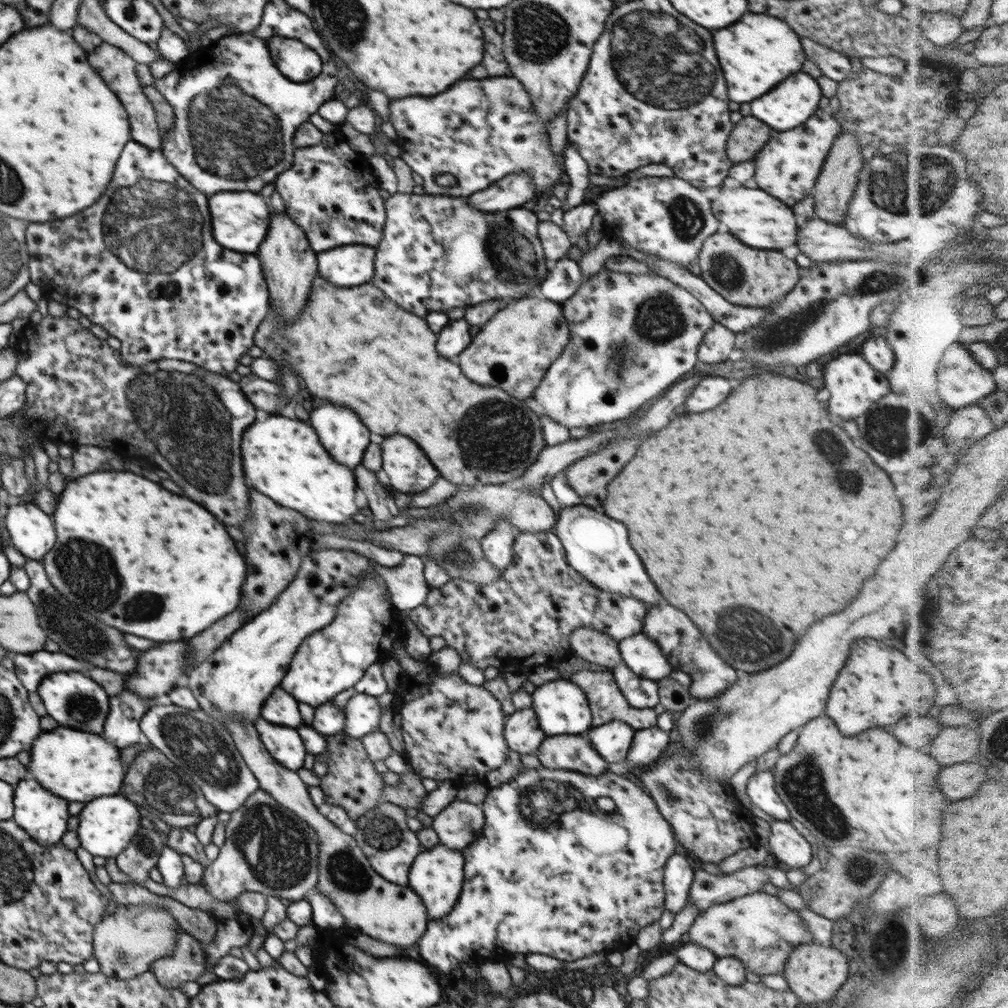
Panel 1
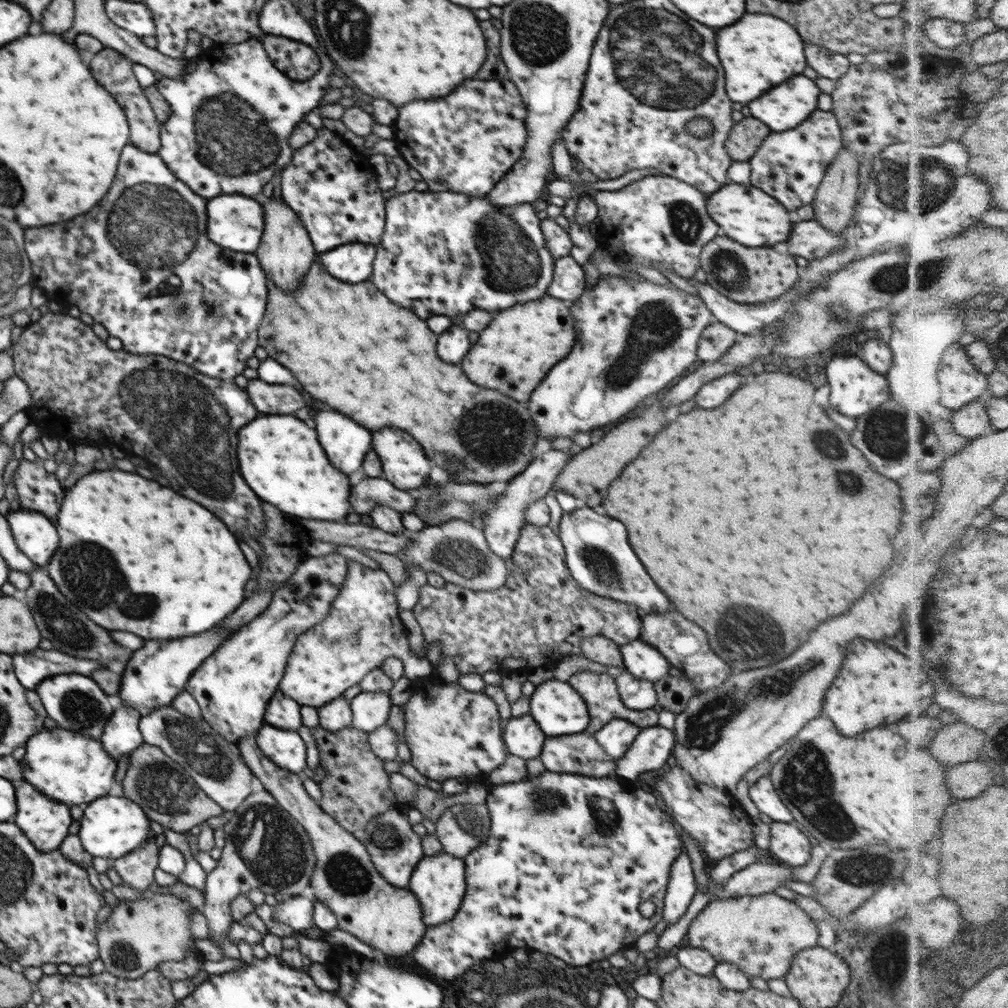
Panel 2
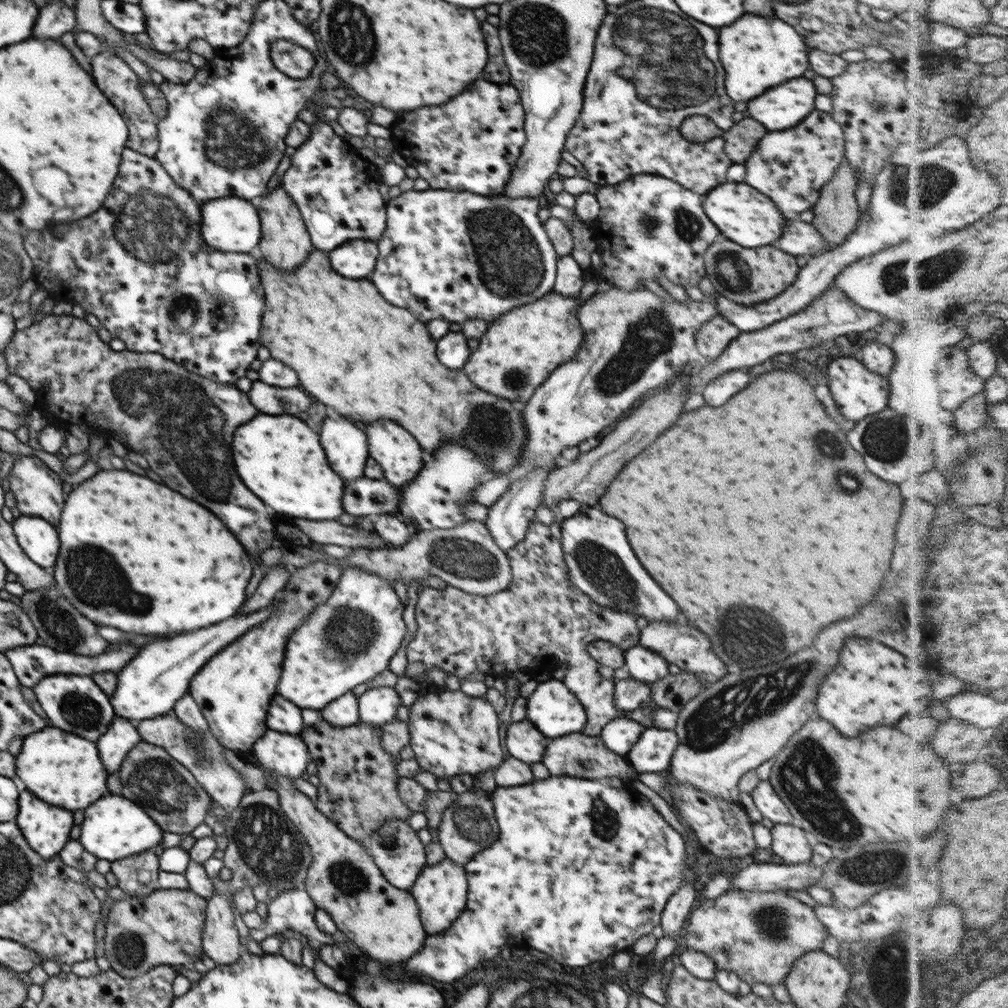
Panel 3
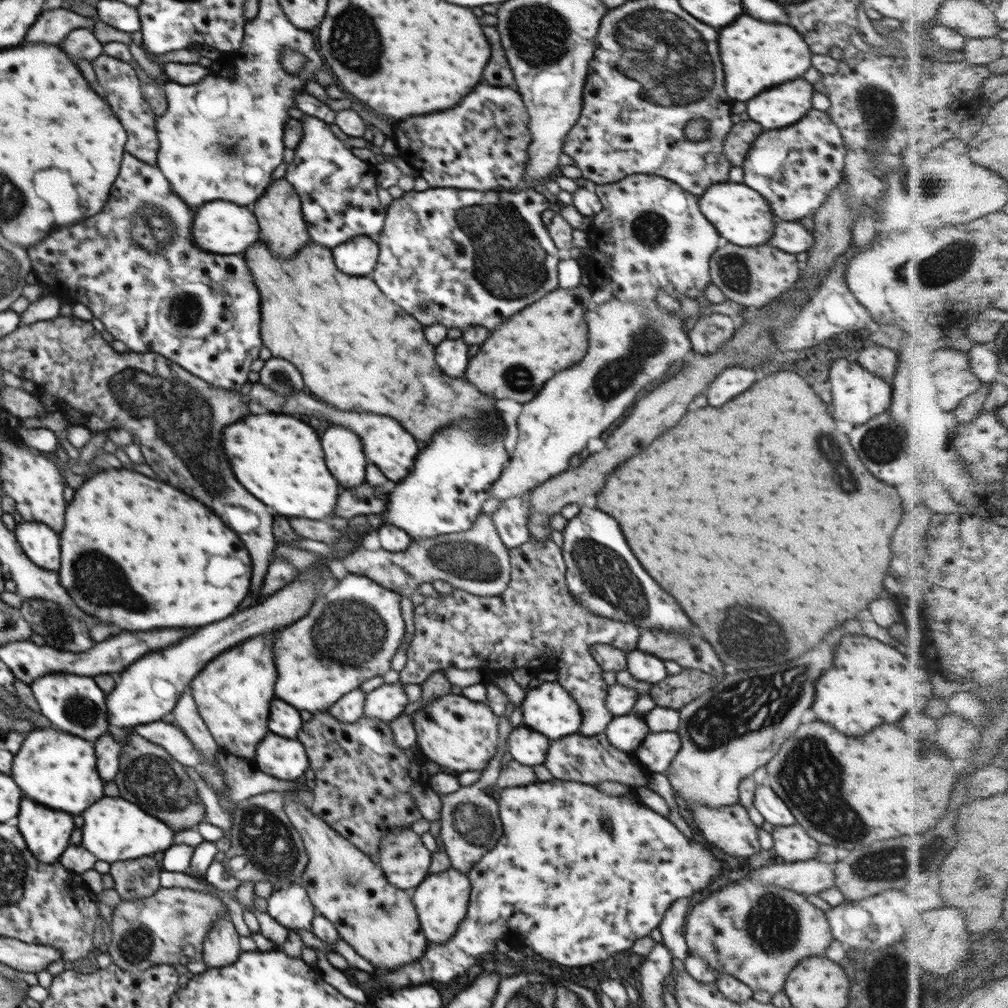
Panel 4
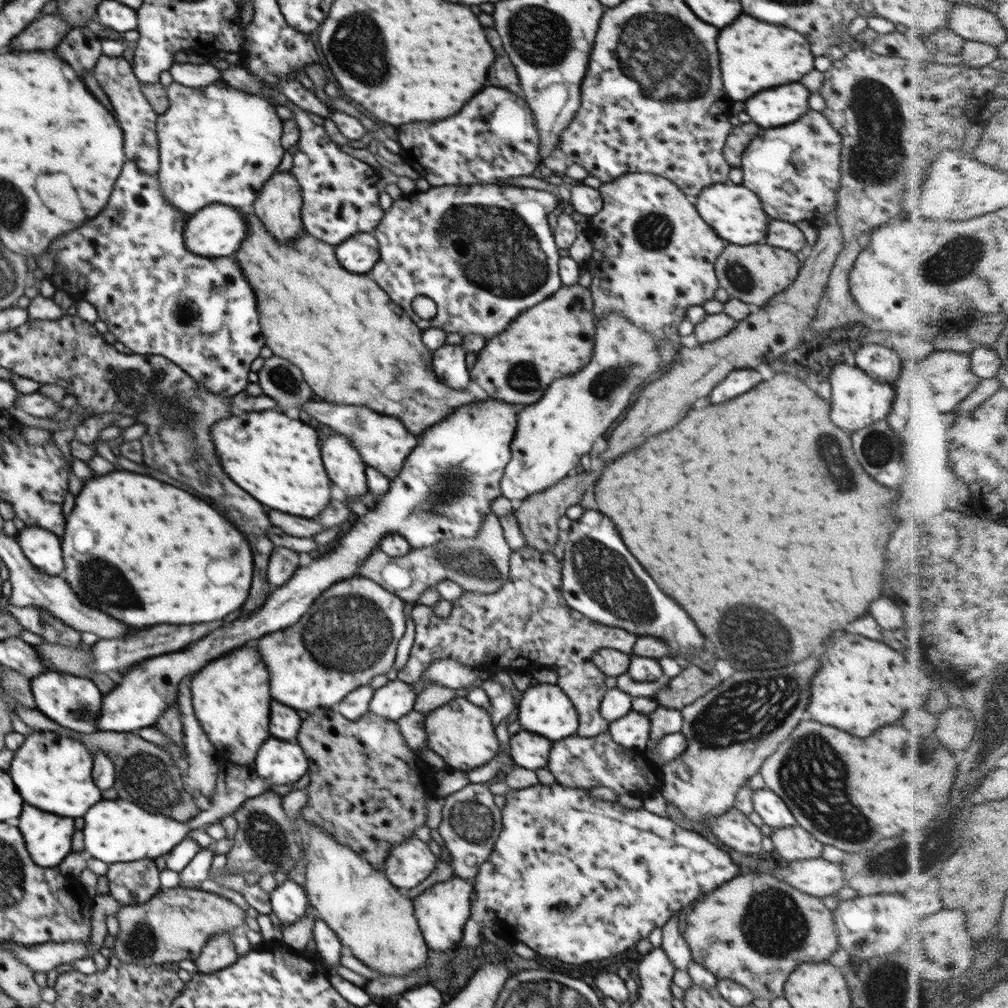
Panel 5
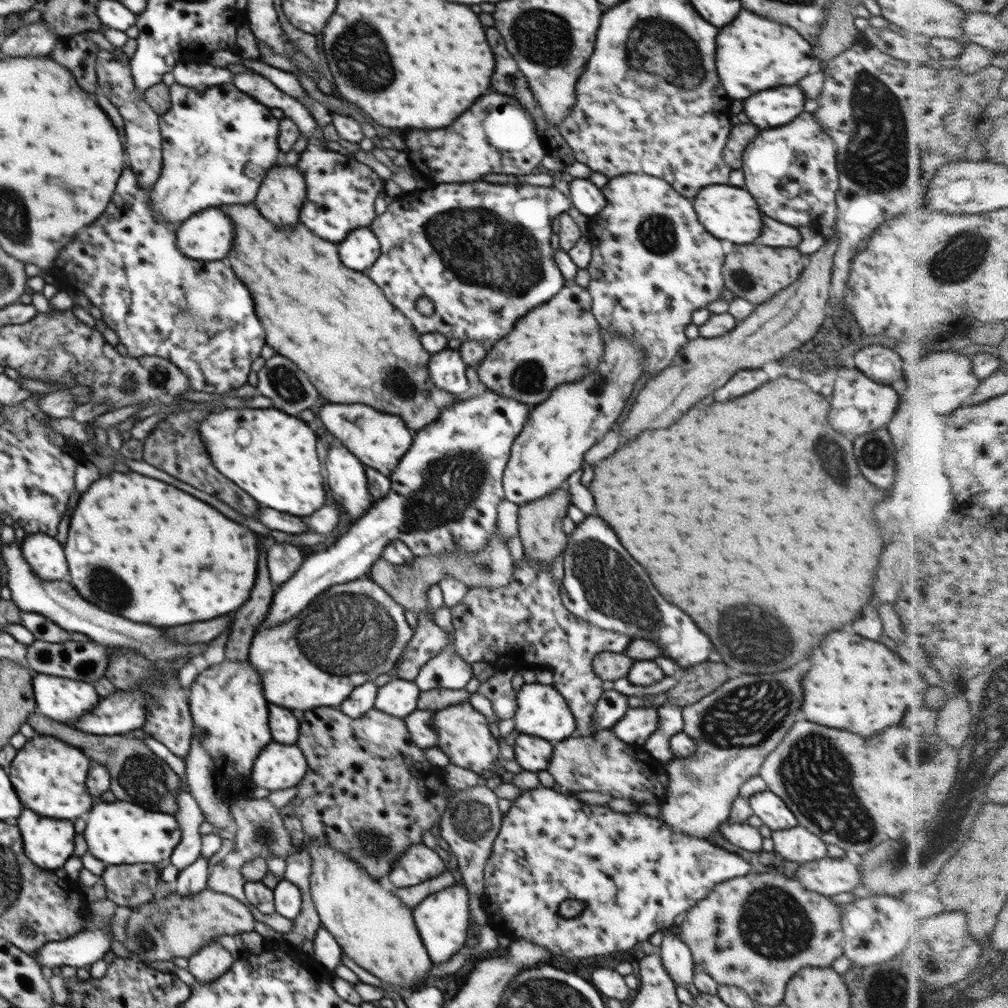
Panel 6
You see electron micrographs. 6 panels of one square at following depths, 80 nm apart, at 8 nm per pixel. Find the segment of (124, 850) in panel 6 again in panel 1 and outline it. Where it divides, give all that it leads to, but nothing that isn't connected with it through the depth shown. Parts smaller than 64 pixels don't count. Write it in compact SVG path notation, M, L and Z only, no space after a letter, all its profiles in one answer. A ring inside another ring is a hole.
M121 794L108 795L91 800L77 816L79 827L77 835L82 848L85 848L92 856L104 858L116 858L131 844L133 838L139 834L142 823L141 816L135 803Z

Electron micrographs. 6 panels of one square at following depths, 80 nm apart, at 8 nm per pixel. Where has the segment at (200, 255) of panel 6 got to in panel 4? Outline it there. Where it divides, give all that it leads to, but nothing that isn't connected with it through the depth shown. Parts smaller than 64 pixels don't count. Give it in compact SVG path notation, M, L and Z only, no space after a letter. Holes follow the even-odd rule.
M207 202L195 210L191 226L192 241L202 250L212 254L240 254L252 242L256 242L260 228L256 224L256 216L234 202Z

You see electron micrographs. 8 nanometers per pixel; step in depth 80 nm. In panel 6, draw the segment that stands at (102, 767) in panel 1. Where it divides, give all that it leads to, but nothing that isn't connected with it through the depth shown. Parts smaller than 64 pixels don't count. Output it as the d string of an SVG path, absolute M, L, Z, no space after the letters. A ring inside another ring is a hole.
M38 734L26 741L6 770L24 809L48 818L74 821L85 817L92 806L91 794L86 792L86 774L91 765L79 748L53 736Z

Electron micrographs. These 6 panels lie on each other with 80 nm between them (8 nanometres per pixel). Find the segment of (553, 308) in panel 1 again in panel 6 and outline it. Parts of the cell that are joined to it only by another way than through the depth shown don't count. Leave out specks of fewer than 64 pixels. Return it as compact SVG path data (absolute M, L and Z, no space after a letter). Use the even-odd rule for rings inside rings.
M564 285L548 302L520 318L514 330L487 351L477 370L479 380L496 394L529 406L544 402L558 384L582 380L597 370L605 351L592 308L586 288Z

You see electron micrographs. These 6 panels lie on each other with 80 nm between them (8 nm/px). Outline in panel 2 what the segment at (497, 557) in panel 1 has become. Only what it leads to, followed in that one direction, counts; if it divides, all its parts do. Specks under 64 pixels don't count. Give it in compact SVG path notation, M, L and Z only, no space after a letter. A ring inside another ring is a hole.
M576 445L572 446L569 453L551 449L543 454L541 458L534 459L524 472L505 484L500 502L497 501L496 506L492 506L492 510L488 512L488 516L482 522L487 543L500 558L506 560L512 554L516 541L519 539L521 530L525 525L524 511L528 509L528 504L544 499L546 494L552 490L556 478L564 470L564 466L581 450L582 448L578 448Z

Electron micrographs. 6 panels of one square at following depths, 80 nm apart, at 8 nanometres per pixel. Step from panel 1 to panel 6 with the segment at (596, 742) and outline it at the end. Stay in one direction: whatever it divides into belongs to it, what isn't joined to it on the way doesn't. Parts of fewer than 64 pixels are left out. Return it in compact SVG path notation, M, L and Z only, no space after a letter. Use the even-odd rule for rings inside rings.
M629 707L625 716L612 728L616 738L635 748L641 748L646 739L658 730L656 707Z

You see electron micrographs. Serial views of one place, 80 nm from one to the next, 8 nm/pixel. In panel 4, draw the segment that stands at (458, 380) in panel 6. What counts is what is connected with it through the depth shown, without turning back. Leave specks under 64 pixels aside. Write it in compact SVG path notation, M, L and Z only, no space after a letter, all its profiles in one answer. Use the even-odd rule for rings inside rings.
M461 338L443 340L436 346L436 364L450 378L462 378L468 368L468 347Z

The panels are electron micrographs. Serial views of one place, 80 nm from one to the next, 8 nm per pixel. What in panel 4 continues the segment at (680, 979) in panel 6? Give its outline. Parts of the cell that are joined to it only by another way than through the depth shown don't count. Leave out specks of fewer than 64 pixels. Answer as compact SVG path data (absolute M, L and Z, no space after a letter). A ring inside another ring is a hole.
M691 897L679 898L665 912L662 923L659 926L662 933L662 943L668 947L668 951L674 959L684 962L684 959L689 956L687 943L685 942L685 927L686 914L688 914L688 904Z

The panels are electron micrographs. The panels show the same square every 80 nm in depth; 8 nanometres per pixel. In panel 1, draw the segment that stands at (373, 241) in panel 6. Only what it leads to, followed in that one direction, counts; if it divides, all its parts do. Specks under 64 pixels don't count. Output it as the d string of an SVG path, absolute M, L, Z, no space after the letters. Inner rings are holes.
M346 245L317 253L322 278L336 286L360 286L374 274L375 249L366 245Z

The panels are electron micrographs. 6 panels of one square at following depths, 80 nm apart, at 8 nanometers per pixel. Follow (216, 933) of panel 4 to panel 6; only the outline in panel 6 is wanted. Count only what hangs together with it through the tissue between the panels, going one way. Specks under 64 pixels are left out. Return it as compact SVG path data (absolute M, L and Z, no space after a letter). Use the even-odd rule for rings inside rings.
M212 941L189 959L187 970L204 985L228 971L234 962L234 956L226 948Z

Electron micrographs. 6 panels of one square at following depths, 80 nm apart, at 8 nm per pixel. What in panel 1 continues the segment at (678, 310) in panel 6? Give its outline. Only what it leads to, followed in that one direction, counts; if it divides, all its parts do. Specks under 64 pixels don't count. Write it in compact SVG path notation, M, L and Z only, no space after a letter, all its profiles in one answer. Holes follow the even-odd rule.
M646 176L640 179L630 179L621 187L609 188L607 191L598 193L593 203L596 206L597 214L603 218L610 237L620 239L624 245L630 246L638 252L653 254L687 268L691 262L698 259L704 240L716 233L719 223L710 210L710 200L704 196L702 191L676 176Z

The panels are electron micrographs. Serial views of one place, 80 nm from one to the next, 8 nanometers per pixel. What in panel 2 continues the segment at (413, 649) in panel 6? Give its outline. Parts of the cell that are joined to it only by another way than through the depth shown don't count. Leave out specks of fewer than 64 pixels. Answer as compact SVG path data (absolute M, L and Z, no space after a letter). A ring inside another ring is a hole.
M525 524L521 530L521 535L516 541L516 546L512 551L512 554L505 560L508 571L508 578L506 578L506 588L508 590L514 590L514 592L522 592L522 594L494 594L494 600L492 600L492 594L476 592L474 590L462 588L453 583L447 583L444 588L430 587L430 584L426 584L419 589L419 600L414 607L414 616L420 625L421 631L425 638L424 648L429 648L432 642L440 642L441 656L451 656L456 658L455 663L459 674L480 674L483 675L486 671L492 670L492 662L500 662L502 666L508 666L506 662L512 662L510 670L517 670L518 668L527 668L529 671L544 671L550 672L552 668L556 668L562 658L565 656L583 656L581 651L581 642L583 638L587 636L605 636L610 640L613 640L619 647L638 639L641 633L640 614L638 614L638 608L634 608L632 604L624 604L624 602L618 602L612 598L604 598L598 596L593 592L582 589L576 580L572 577L571 570L566 566L565 563L565 548L563 547L562 541L559 539L557 533L548 525L536 526ZM579 670L570 676L568 679L568 684L582 696L584 702L588 704L588 712L590 716L590 724L588 728L584 730L586 734L594 734L598 732L606 722L610 722L612 718L620 718L638 726L641 729L646 729L658 725L659 713L654 709L643 710L639 712L638 710L632 710L626 708L624 703L621 701L619 692L617 691L617 684L615 683L615 677L610 676L607 673L594 673L588 670Z

